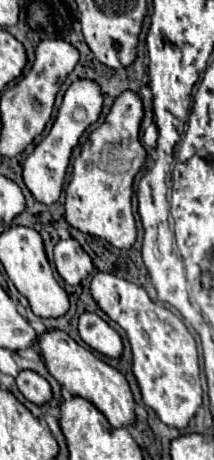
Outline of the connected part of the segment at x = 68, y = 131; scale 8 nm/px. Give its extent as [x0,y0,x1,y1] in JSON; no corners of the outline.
[22,78,102,204]

